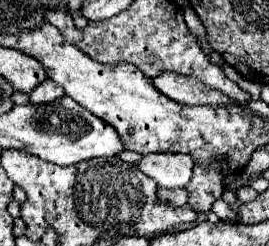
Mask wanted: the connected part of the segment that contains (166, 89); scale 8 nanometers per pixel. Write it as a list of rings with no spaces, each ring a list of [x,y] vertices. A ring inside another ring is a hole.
[[[161,72],[161,76],[151,78],[153,86],[165,94],[167,98],[187,104],[187,106],[197,106],[197,104],[229,104],[229,98],[215,88],[209,88],[207,84],[201,84],[201,80],[193,76],[181,76],[175,72]]]

